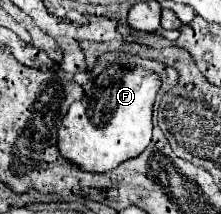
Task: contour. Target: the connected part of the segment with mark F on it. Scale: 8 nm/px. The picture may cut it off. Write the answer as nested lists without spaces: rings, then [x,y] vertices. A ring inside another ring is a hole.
[[[108,64],[106,70],[96,76],[92,96],[74,102],[64,116],[58,130],[60,154],[90,172],[110,172],[120,162],[136,158],[150,144],[152,110],[160,88],[162,78],[156,72],[148,72],[142,66],[126,68]]]

